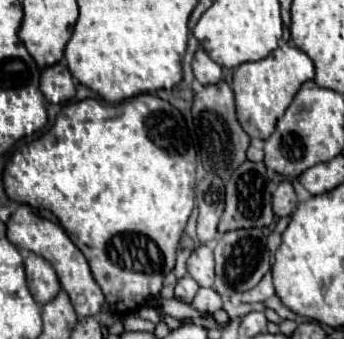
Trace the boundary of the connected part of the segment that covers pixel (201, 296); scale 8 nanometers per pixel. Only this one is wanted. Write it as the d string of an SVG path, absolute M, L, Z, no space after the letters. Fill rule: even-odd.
M199 288L197 296L195 296L195 300L193 300L193 306L195 306L197 310L203 310L203 312L213 314L213 312L217 312L219 308L223 308L223 298L221 298L219 292L213 290L213 288Z

